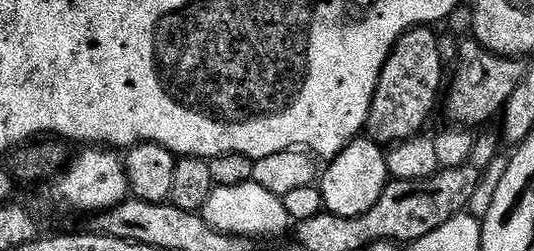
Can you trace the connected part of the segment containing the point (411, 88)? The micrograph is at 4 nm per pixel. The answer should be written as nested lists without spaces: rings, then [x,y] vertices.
[[[421,26],[418,28],[410,28],[407,32],[402,35],[401,38],[396,42],[396,46],[390,52],[389,58],[384,62],[384,70],[380,74],[380,78],[378,79],[378,85],[376,86],[376,94],[372,100],[372,106],[370,107],[370,119],[368,121],[368,132],[373,139],[377,140],[379,144],[383,146],[393,145],[395,142],[400,140],[406,140],[409,136],[417,135],[423,131],[422,128],[426,124],[426,119],[429,118],[430,115],[434,112],[434,103],[438,100],[438,91],[443,91],[444,88],[444,80],[442,84],[442,48],[438,45],[438,36],[434,33],[435,29],[430,26]]]

